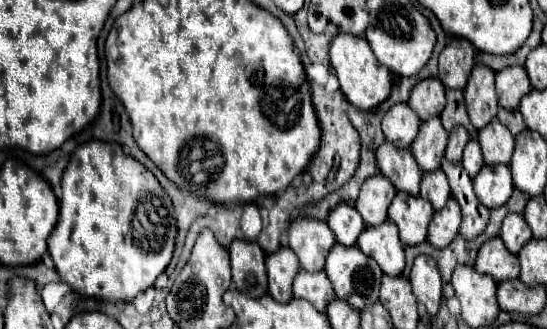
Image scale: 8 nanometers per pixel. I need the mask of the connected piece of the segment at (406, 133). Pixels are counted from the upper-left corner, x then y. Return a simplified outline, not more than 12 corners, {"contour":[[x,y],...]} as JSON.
{"contour":[[396,103],[382,119],[390,143],[410,147],[420,117]]}

